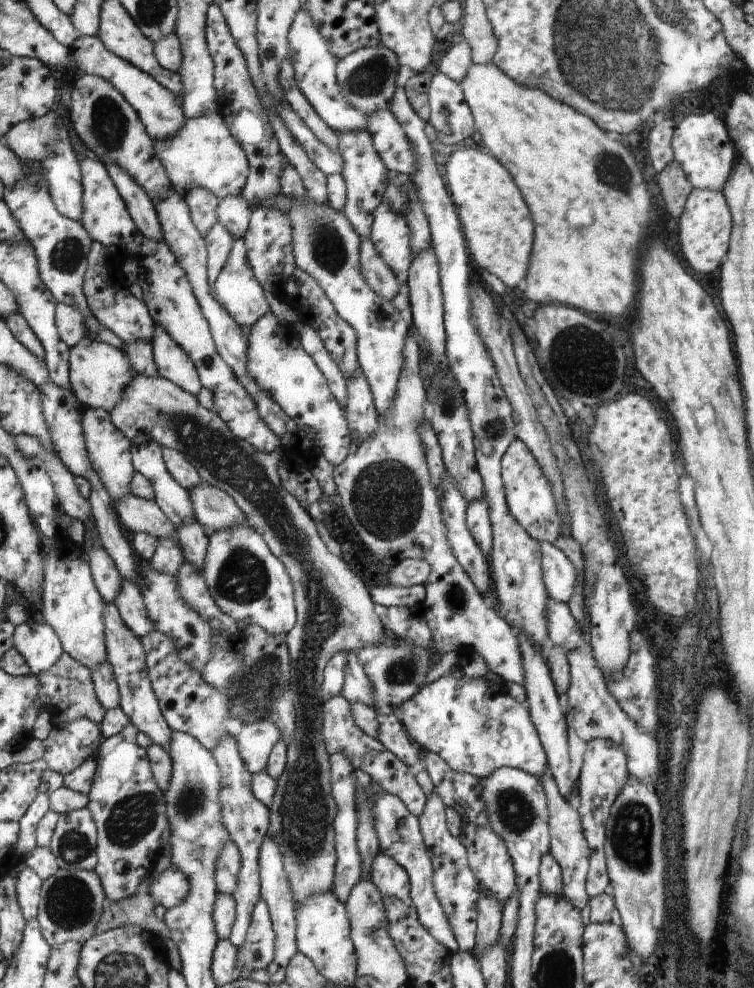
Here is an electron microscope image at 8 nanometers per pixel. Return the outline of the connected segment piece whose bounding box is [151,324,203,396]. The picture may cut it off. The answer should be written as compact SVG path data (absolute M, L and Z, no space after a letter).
M155 324L151 338L158 375L177 384L182 390L196 396L203 385L196 367L187 352L162 328Z

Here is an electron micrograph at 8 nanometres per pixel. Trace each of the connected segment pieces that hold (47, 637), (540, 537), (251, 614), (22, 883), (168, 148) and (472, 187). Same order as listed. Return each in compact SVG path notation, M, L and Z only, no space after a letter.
M29 619L15 627L13 647L25 657L31 674L37 675L56 664L64 649L59 636L48 623L40 624Z
M516 438L509 444L502 455L501 465L501 477L510 514L534 540L539 543L546 541L564 552L576 568L577 578L585 578L585 560L581 546L571 536L564 536L561 529L562 517L558 512L551 484L522 440Z
M243 525L234 529L215 532L209 537L207 553L201 575L208 587L210 596L218 608L236 622L258 625L270 634L287 634L295 625L297 614L293 597L293 586L284 564L276 558L266 541L253 528Z
M28 866L16 876L15 891L21 915L26 923L37 918L37 910L40 907L41 886L44 882L41 877Z
M219 112L187 119L175 138L162 141L153 139L153 147L158 160L164 165L172 190L181 197L193 188L205 188L219 201L227 196L238 196L249 175L249 160L245 150L233 137Z
M470 148L450 153L450 158L446 163L445 183L450 187L450 196L457 208L465 241L470 250L470 260L476 262L480 270L488 270L494 276L498 276L508 290L516 288L518 282L526 276L533 245L534 224L512 175L496 157L488 155L483 148L477 150Z

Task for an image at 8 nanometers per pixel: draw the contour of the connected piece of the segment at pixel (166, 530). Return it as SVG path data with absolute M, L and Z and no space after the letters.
M130 492L129 495L123 496L120 500L117 500L116 502L113 501L113 504L119 521L122 526L126 526L128 530L131 530L133 533L148 533L155 536L157 539L160 537L170 537L179 544L177 535L175 534L175 526L170 522L170 519L162 512L162 510L160 510L156 501L134 496L133 493Z

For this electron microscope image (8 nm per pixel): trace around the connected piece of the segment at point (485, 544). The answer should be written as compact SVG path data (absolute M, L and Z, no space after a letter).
M484 498L472 501L466 509L466 526L482 554L490 559L492 552L492 525L489 508Z

